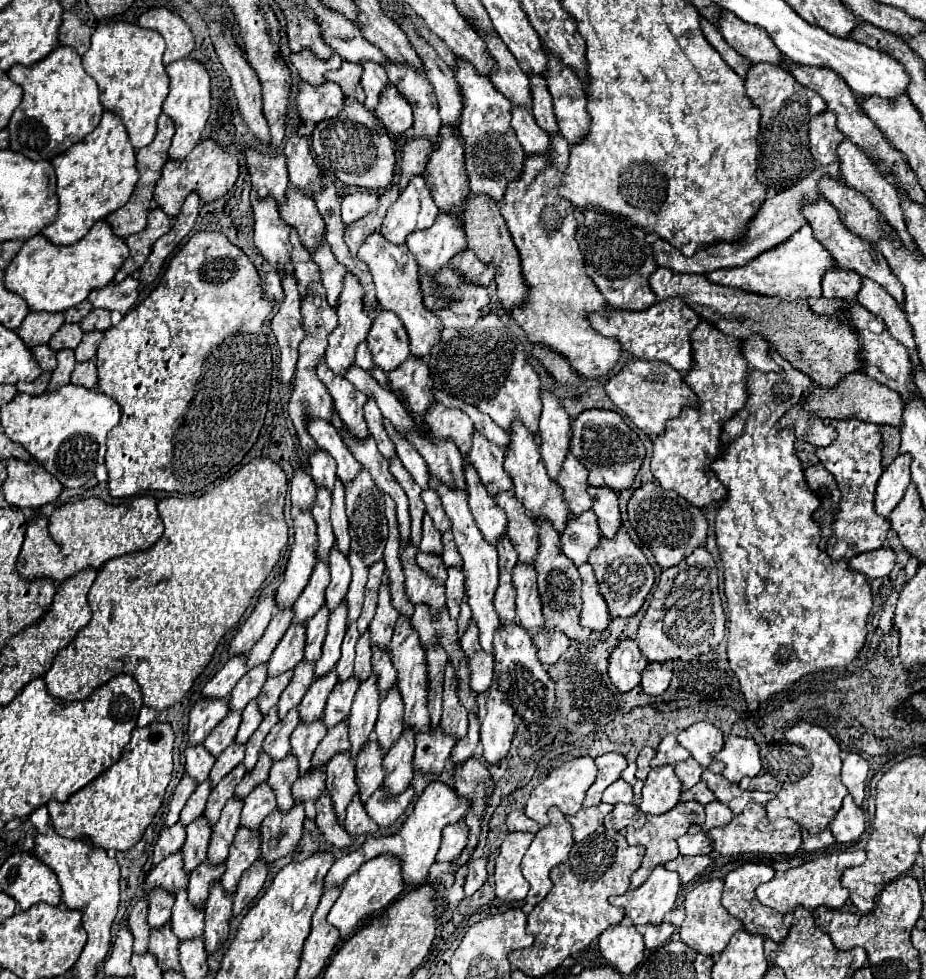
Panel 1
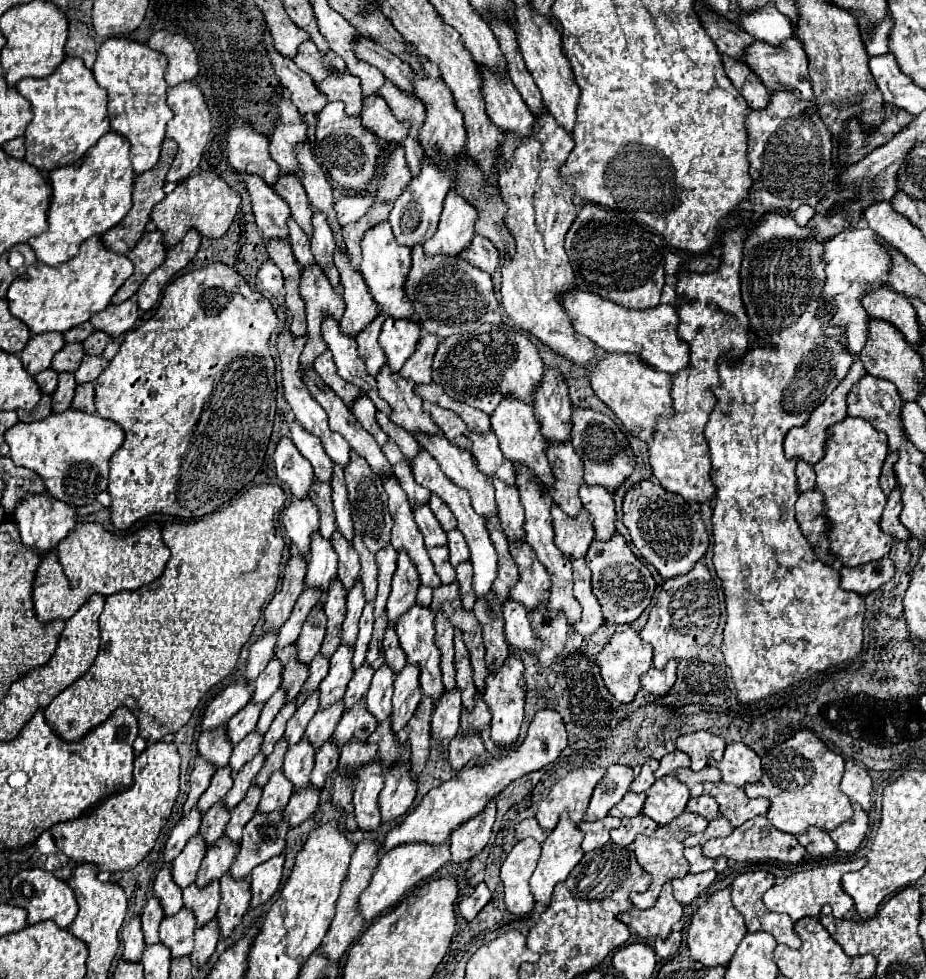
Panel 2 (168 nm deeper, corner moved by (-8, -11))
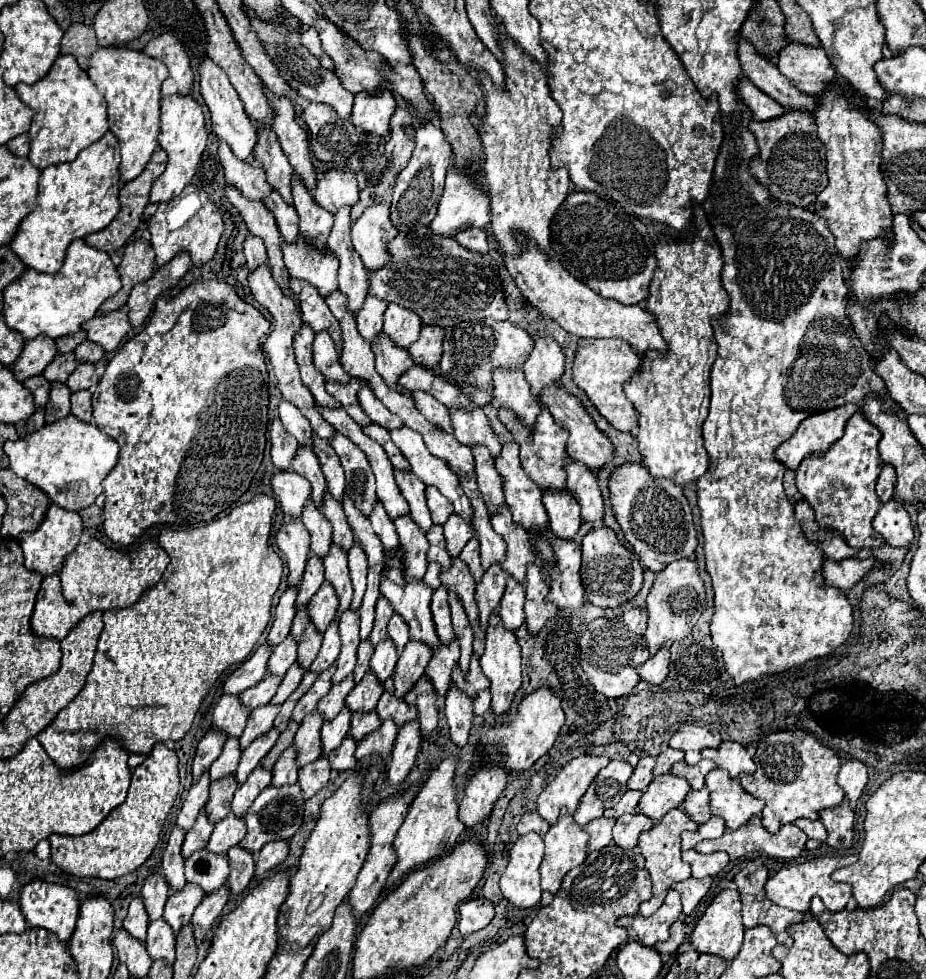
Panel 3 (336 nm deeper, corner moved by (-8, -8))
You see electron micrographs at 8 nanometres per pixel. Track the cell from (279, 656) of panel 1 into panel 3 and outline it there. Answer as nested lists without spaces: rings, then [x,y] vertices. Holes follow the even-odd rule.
[[[323,581],[321,589],[317,591],[317,595],[313,595],[309,603],[309,617],[317,627],[317,631],[325,633],[325,629],[329,627],[329,623],[337,613],[337,607],[339,607],[339,599],[333,585],[329,581]]]

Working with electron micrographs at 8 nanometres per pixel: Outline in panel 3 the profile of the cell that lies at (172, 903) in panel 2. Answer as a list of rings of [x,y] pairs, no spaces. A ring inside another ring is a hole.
[[[175,827],[171,831],[171,837],[169,837],[169,843],[167,843],[167,849],[165,849],[165,855],[163,855],[163,873],[167,877],[167,883],[171,885],[171,889],[181,889],[185,887],[185,875],[183,875],[183,865],[185,865],[185,859],[181,855],[181,845],[183,845],[183,839],[185,839],[185,829],[181,831],[181,827]]]

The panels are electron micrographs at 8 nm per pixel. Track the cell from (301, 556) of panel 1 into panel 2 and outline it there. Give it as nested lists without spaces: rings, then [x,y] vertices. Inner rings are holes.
[[[309,498],[293,500],[293,504],[289,504],[283,514],[283,526],[291,542],[297,546],[299,554],[307,560],[311,536],[313,532],[319,532],[319,512],[313,506],[313,502]]]

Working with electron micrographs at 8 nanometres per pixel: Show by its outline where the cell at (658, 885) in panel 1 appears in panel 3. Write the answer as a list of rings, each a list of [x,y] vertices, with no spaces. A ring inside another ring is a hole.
[[[671,889],[663,905],[657,909],[657,913],[653,913],[651,917],[641,917],[641,915],[633,917],[631,923],[633,935],[641,945],[653,947],[659,941],[669,939],[669,927],[671,923],[677,921],[679,913],[681,913],[681,897],[675,889]]]

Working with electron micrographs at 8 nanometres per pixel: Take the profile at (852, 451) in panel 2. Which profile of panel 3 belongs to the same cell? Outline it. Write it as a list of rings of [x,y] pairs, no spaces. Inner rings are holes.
[[[853,413],[845,425],[845,435],[823,455],[807,457],[795,471],[797,489],[815,509],[819,525],[835,529],[851,547],[857,549],[873,549],[883,543],[883,539],[871,527],[871,521],[881,507],[875,493],[875,481],[883,465],[877,451],[879,439],[881,431],[869,423],[863,413]]]

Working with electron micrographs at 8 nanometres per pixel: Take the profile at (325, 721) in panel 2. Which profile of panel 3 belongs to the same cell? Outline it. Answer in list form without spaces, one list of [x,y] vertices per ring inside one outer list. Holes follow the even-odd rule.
[[[349,675],[349,677],[345,677],[341,683],[335,683],[335,685],[331,687],[331,691],[319,701],[317,709],[325,715],[327,721],[333,719],[333,717],[345,707],[345,697],[347,697],[347,693],[349,693],[353,687],[355,687],[355,679],[353,679],[353,675]]]

